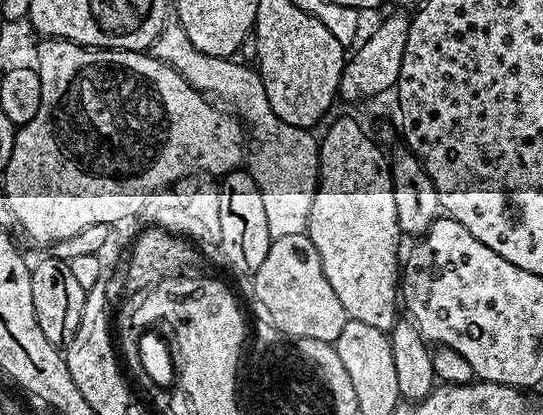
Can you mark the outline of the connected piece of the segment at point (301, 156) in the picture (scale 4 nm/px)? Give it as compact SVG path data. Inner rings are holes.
M167 19L166 25L154 40L152 55L160 62L171 64L198 92L215 101L223 100L218 101L223 105L231 104L235 108L233 111L237 119L244 122L248 129L249 139L251 136L262 143L255 146L251 156L249 153L248 171L258 183L258 189L264 198L270 237L305 232L308 214L312 210L312 198L318 192L318 149L314 145L315 133L288 126L288 122L280 122L280 118L272 114L272 106L268 106L268 94L264 90L262 75L258 73L257 67L250 65L249 68L246 64L237 64L237 59L212 56L196 50L188 34L184 34L184 26L177 19Z

